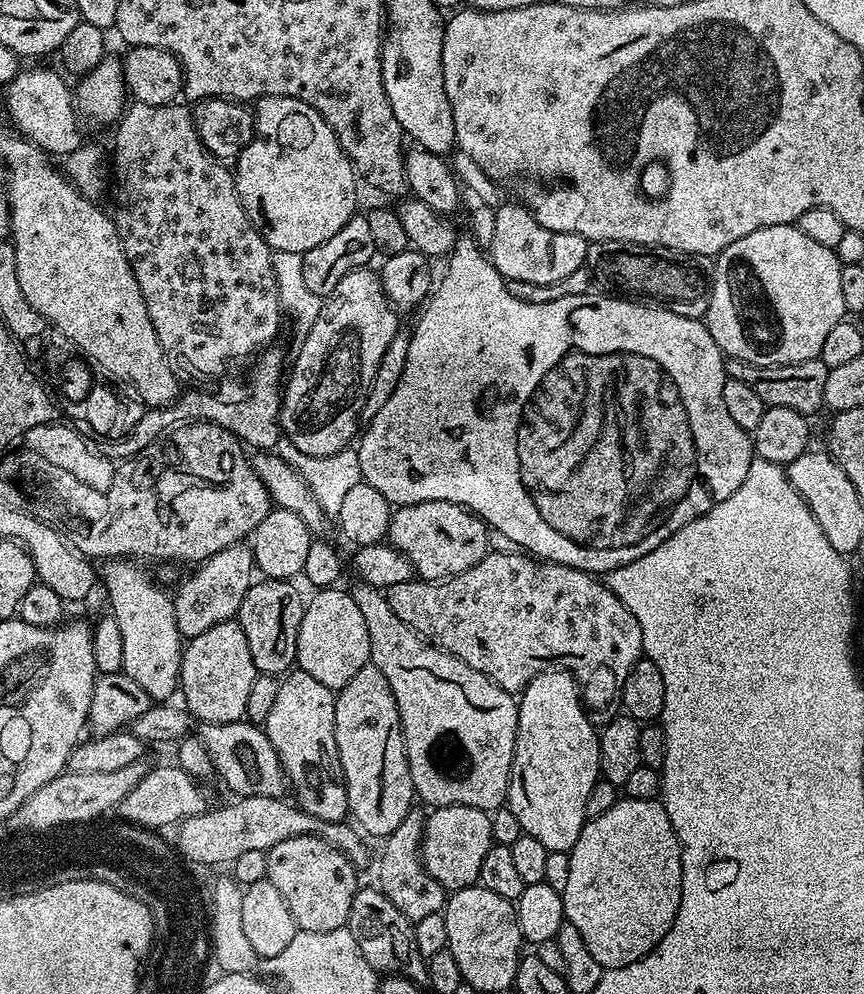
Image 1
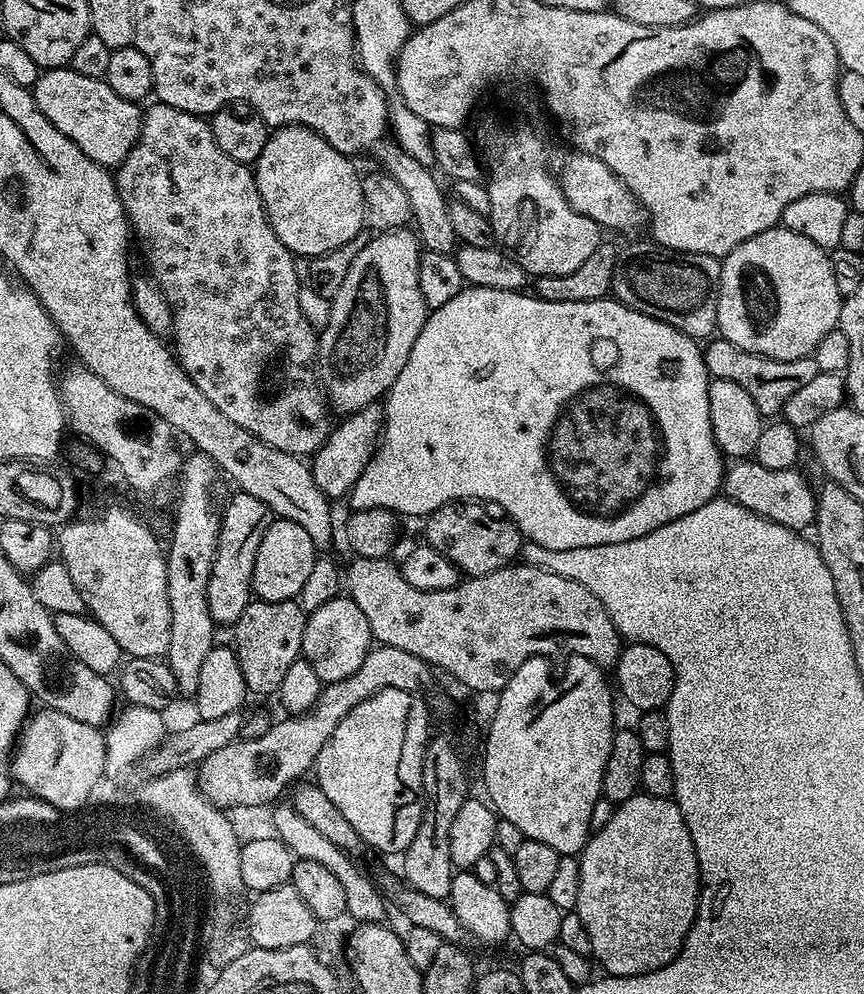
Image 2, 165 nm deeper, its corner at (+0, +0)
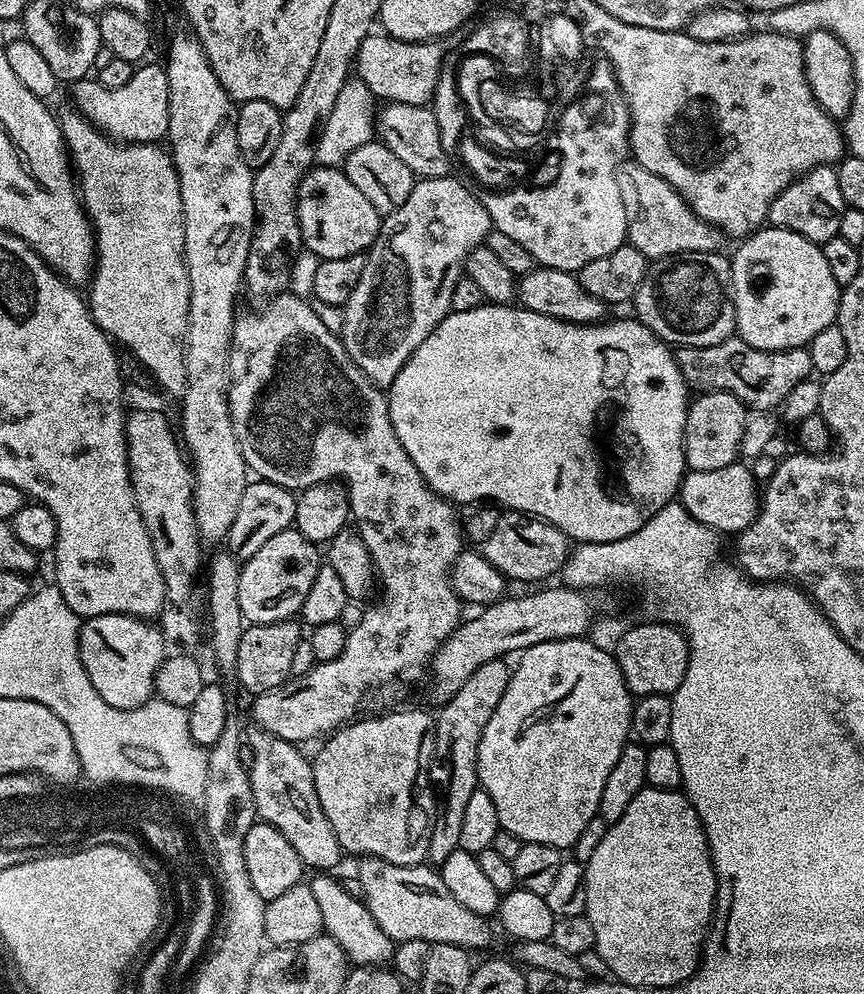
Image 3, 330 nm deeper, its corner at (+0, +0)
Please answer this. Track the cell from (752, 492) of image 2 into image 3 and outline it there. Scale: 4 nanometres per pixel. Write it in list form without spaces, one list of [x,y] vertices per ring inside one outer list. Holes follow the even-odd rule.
[[[743,463],[722,466],[722,470],[685,471],[684,479],[680,481],[678,503],[695,520],[710,526],[718,533],[745,532],[754,522],[756,515],[760,513],[762,492],[758,487],[758,481],[752,476],[751,467]]]

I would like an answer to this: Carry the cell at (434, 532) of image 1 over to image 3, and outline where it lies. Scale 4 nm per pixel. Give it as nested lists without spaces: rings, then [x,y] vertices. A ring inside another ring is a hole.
[[[480,506],[476,513],[462,524],[462,532],[471,547],[486,562],[490,562],[509,581],[544,580],[561,571],[568,561],[570,541],[562,530],[545,520],[535,519],[513,508],[503,506]]]

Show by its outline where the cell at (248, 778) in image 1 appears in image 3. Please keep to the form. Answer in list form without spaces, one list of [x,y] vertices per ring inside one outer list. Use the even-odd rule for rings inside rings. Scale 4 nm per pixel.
[[[365,856],[354,872],[354,878],[360,884],[360,896],[364,904],[374,914],[374,922],[382,926],[382,930],[394,942],[402,940],[424,940],[429,946],[434,944],[453,944],[459,948],[475,950],[484,948],[492,936],[489,917],[474,914],[474,910],[466,910],[458,902],[454,902],[454,894],[446,890],[446,882],[442,882],[439,871],[435,867],[423,864],[395,864],[382,858]]]

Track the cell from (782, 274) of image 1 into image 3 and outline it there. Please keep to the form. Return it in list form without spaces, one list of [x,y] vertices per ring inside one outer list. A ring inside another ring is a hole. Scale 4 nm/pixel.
[[[761,227],[739,241],[740,249],[732,261],[732,297],[736,311],[736,332],[740,339],[758,350],[786,350],[808,345],[821,330],[836,322],[842,286],[834,282],[820,245],[802,234],[785,228]]]

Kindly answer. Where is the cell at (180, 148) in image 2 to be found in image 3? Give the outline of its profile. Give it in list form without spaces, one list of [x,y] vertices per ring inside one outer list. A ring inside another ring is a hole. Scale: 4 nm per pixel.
[[[285,290],[280,295],[271,297],[265,304],[268,305],[257,316],[252,312],[244,311],[237,315],[232,331],[232,349],[228,355],[228,405],[230,406],[230,418],[234,422],[234,434],[238,434],[238,446],[242,450],[242,458],[259,479],[269,480],[283,488],[303,490],[327,480],[340,481],[348,490],[348,501],[352,507],[350,516],[362,542],[366,542],[366,550],[372,559],[374,576],[379,584],[378,595],[371,601],[373,604],[365,610],[364,617],[353,628],[347,629],[346,646],[342,646],[342,652],[338,654],[338,658],[319,661],[312,665],[312,669],[305,676],[292,676],[282,686],[274,690],[266,690],[251,701],[253,703],[251,723],[255,727],[300,746],[303,745],[303,740],[317,739],[316,741],[319,741],[321,738],[327,738],[337,728],[343,728],[345,724],[350,724],[357,719],[361,715],[360,707],[363,706],[364,699],[371,694],[372,688],[384,688],[387,684],[394,683],[395,680],[412,682],[423,672],[425,675],[432,655],[438,651],[440,643],[462,623],[462,615],[460,616],[462,601],[452,588],[452,567],[462,551],[462,524],[459,519],[456,521],[457,509],[426,483],[418,466],[410,462],[410,454],[406,454],[402,442],[398,442],[398,434],[394,434],[394,426],[390,422],[387,395],[377,385],[370,383],[366,374],[362,374],[362,370],[358,370],[358,366],[344,349],[341,337],[335,332],[326,330],[322,318],[314,314],[311,303],[305,297],[294,296],[291,291]]]

